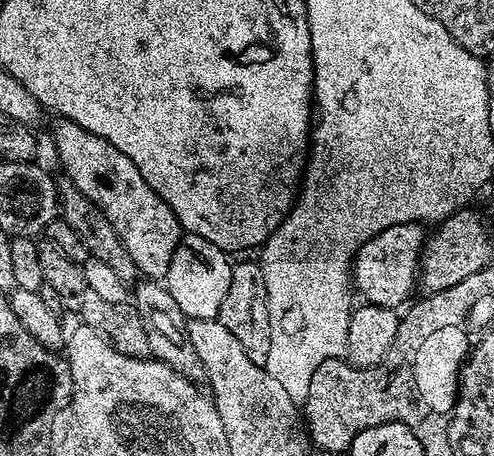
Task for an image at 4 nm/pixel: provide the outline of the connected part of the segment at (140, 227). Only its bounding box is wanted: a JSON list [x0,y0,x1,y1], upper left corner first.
[52,118,182,280]

